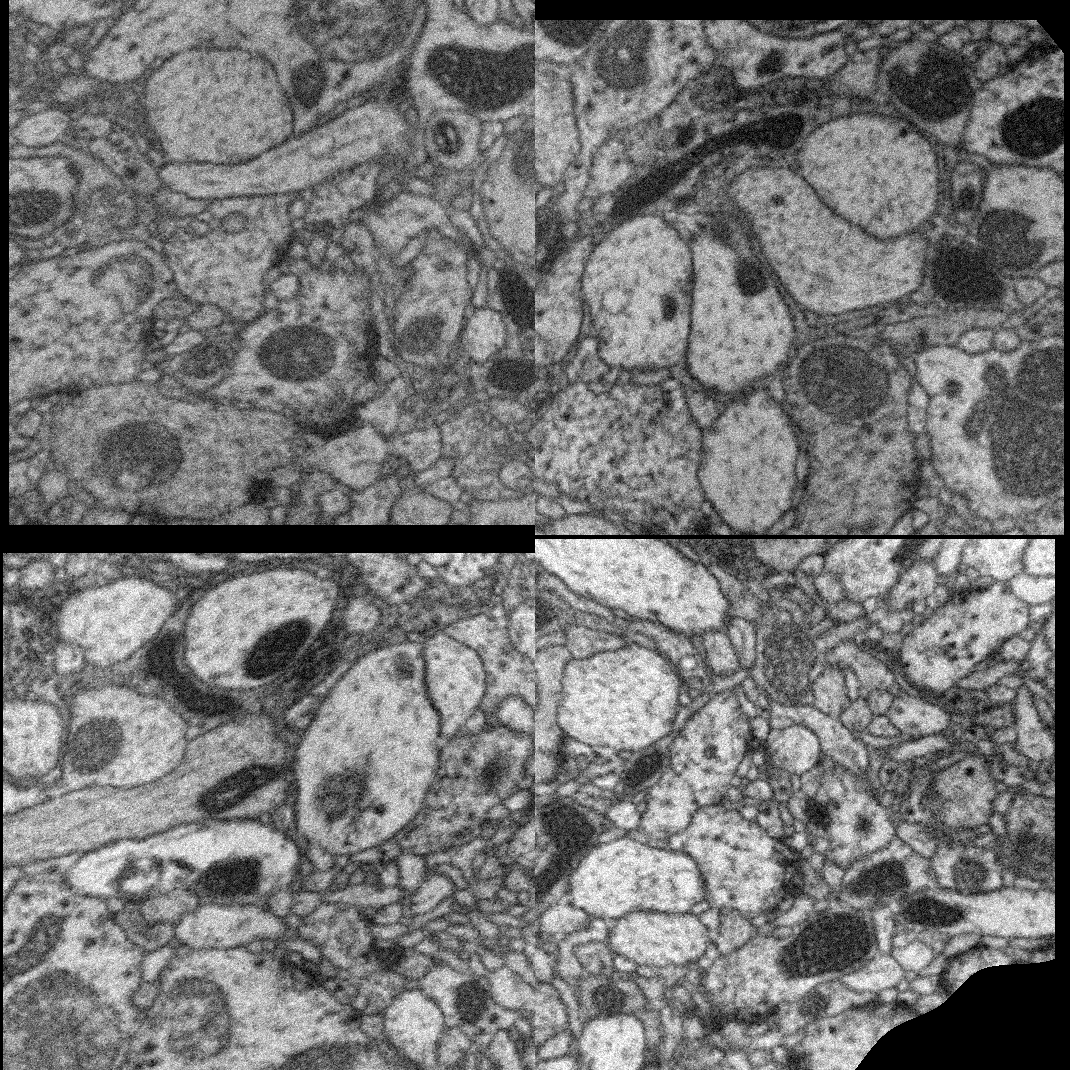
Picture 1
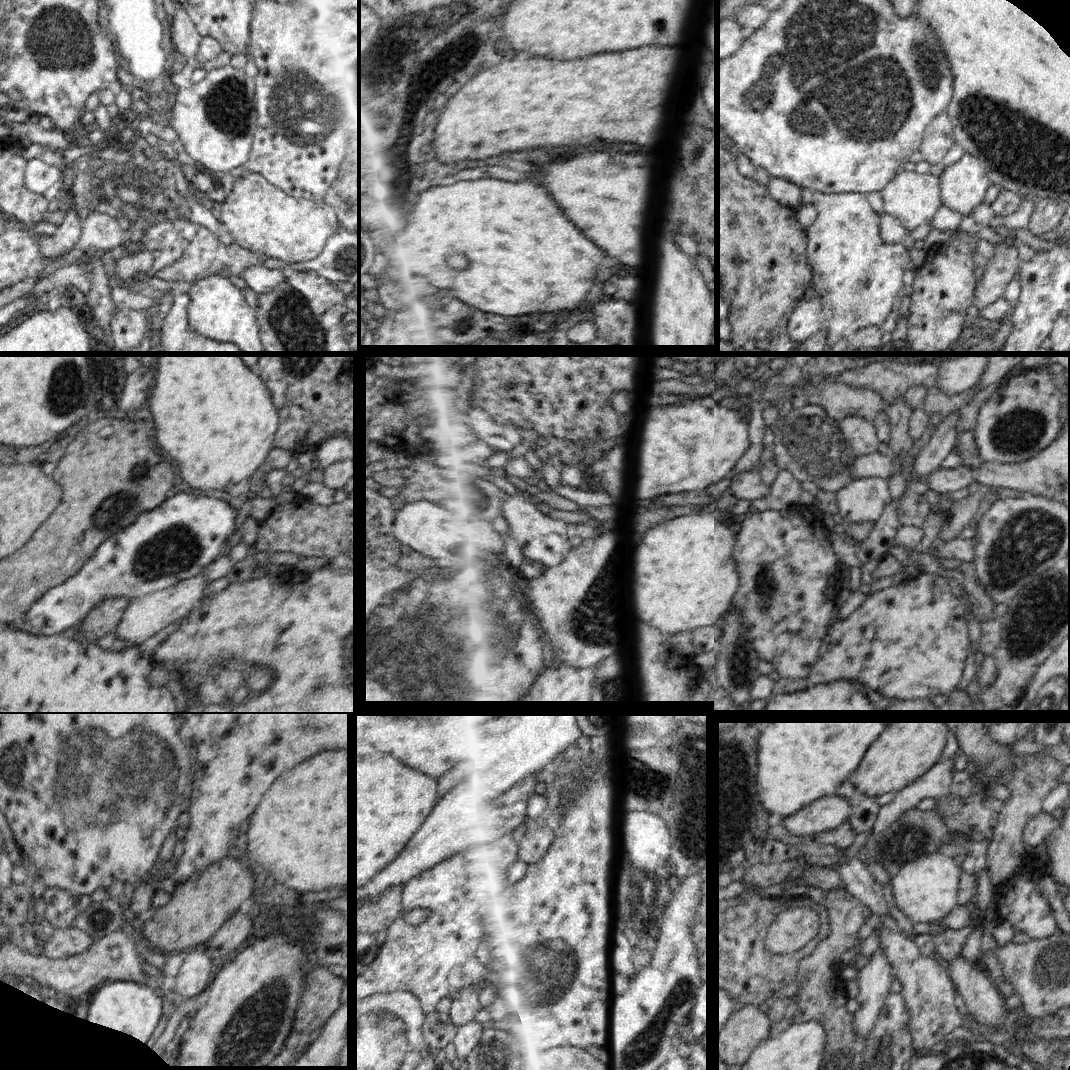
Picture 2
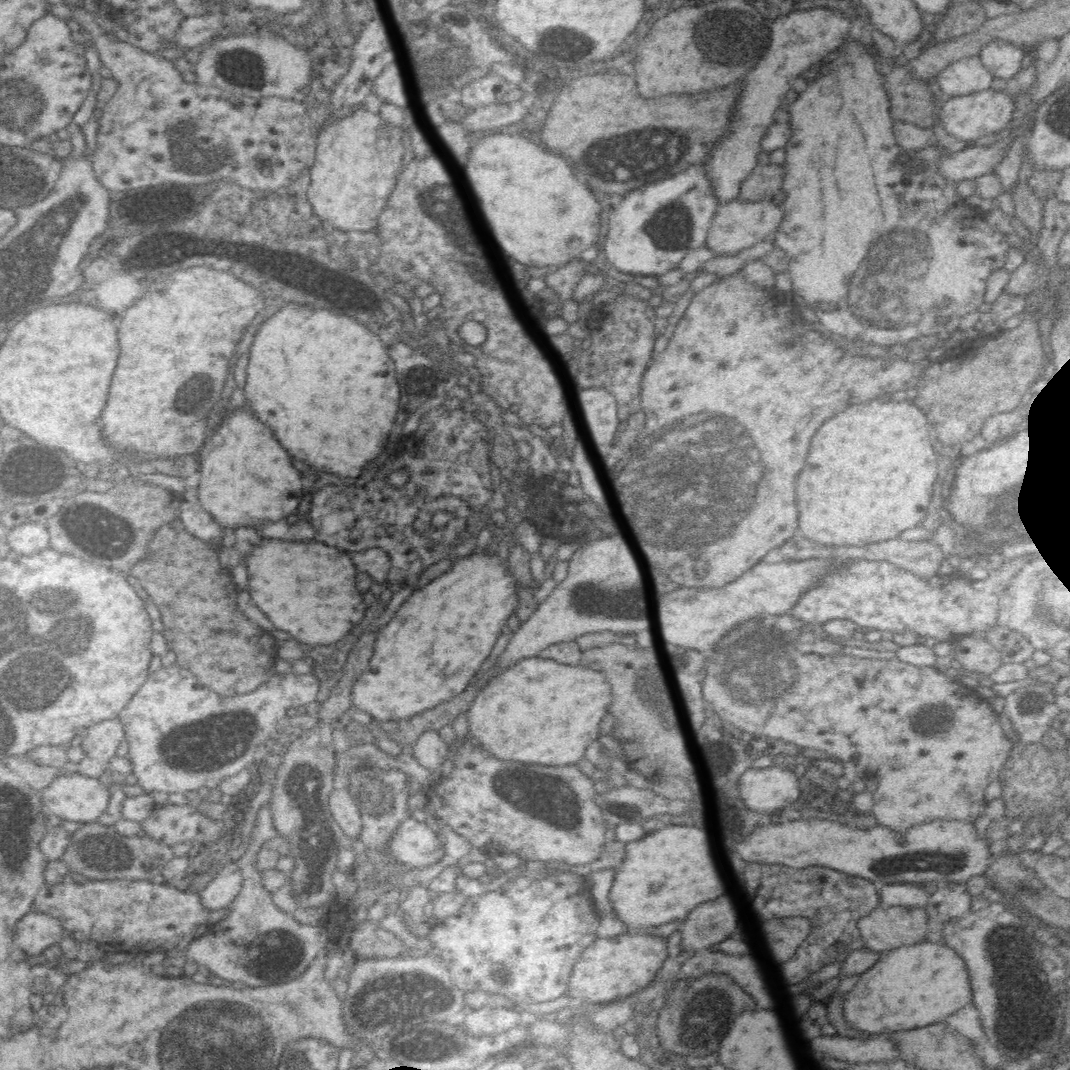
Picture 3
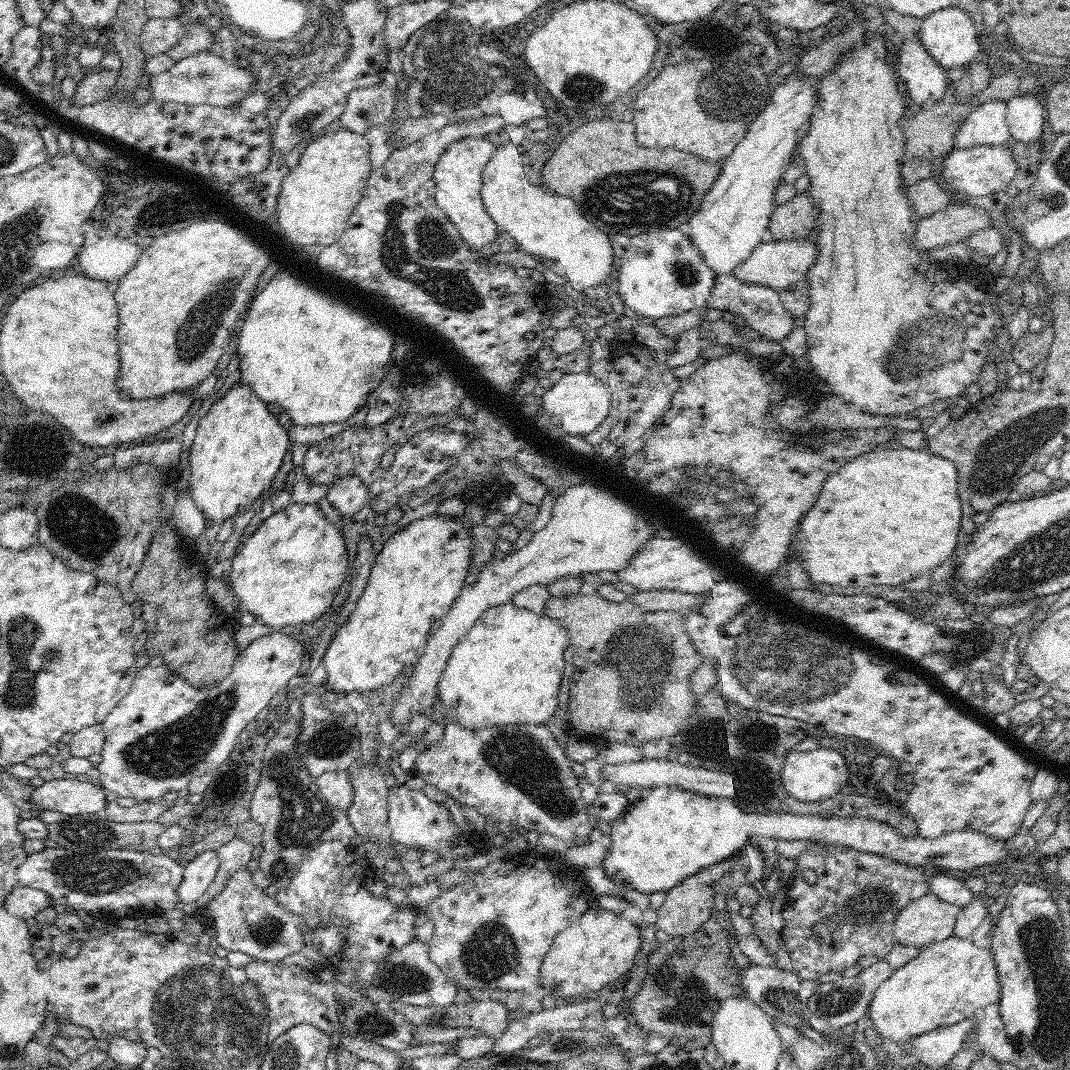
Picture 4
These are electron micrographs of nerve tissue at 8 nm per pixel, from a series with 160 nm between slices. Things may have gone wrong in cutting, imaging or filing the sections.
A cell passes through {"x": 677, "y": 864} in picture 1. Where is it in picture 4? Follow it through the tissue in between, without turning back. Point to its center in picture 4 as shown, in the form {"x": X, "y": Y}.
{"x": 674, "y": 831}

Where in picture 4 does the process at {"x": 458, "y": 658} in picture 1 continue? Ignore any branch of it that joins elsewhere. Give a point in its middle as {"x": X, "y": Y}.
{"x": 458, "y": 176}

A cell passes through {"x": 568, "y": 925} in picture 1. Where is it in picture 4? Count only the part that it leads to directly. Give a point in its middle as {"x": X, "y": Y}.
{"x": 687, "y": 906}

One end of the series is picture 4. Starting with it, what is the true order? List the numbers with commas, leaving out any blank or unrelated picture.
4, 3, 2, 1

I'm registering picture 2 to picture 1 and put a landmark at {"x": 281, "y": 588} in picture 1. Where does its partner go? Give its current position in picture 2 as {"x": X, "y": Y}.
{"x": 31, "y": 332}

